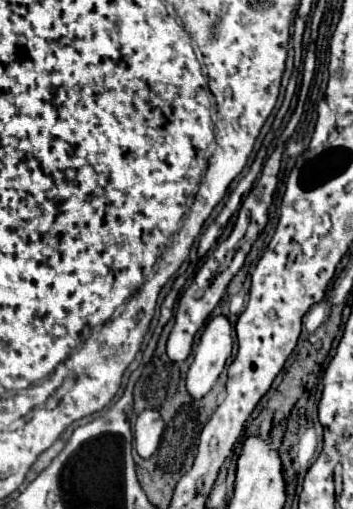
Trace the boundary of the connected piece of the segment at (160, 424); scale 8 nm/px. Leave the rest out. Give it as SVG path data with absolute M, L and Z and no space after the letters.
M148 409L138 415L134 425L134 439L136 439L136 449L140 457L144 459L152 457L152 453L158 449L162 431L164 431L164 421L158 411Z

